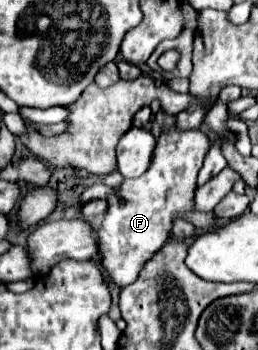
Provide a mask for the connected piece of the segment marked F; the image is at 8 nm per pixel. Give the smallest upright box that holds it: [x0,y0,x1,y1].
[98,126,218,286]

